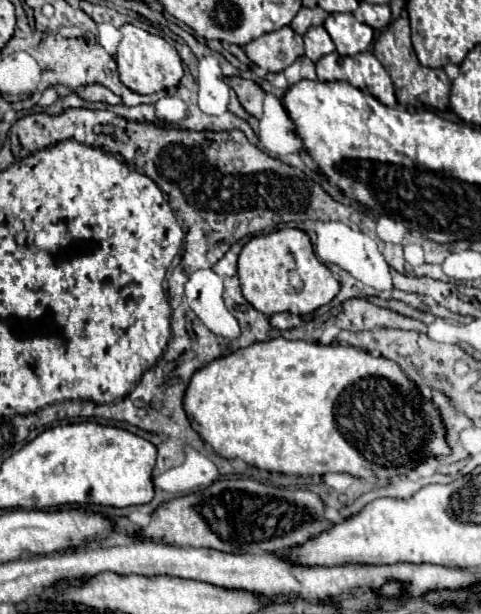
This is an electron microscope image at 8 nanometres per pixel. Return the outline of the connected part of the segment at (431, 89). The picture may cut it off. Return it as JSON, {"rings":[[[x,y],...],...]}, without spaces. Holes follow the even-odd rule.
{"rings":[[[396,19],[392,21],[385,32],[383,32],[374,43],[374,55],[376,59],[384,65],[384,69],[390,73],[394,89],[396,89],[396,99],[400,105],[420,105],[420,107],[430,107],[444,111],[448,107],[448,95],[450,95],[450,79],[444,73],[444,69],[433,69],[422,67],[416,53],[410,43],[410,25],[408,19]],[[426,89],[428,89],[428,99],[426,99]]]}

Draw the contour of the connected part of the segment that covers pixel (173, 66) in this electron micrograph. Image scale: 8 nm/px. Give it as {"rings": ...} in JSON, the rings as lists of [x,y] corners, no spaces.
{"rings":[[[122,25],[120,33],[122,33],[122,41],[116,51],[116,65],[118,65],[120,79],[128,89],[148,95],[168,87],[176,87],[180,83],[184,73],[182,59],[164,37],[152,35],[136,25]]]}

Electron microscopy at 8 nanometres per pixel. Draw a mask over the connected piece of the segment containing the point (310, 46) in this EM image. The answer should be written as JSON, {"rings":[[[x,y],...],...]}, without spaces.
{"rings":[[[310,27],[304,35],[304,45],[306,45],[306,57],[312,61],[318,61],[320,57],[334,51],[334,43],[324,27]]]}

